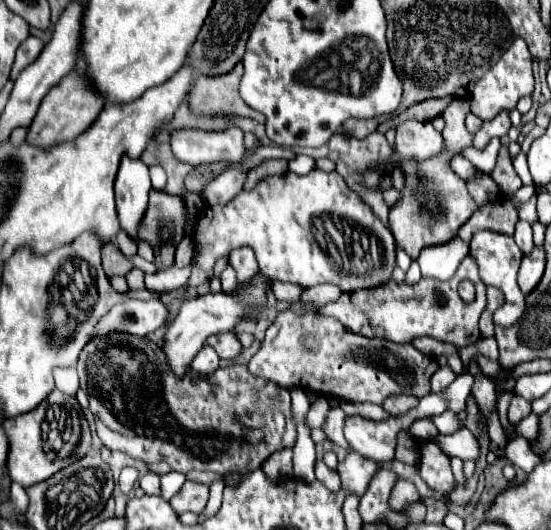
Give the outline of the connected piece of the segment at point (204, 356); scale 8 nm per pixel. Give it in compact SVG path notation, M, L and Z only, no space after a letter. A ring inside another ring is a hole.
M207 345L197 353L197 357L191 363L191 371L199 373L199 375L205 375L205 377L213 375L217 367L219 367L219 355L215 353L215 349L211 349Z

